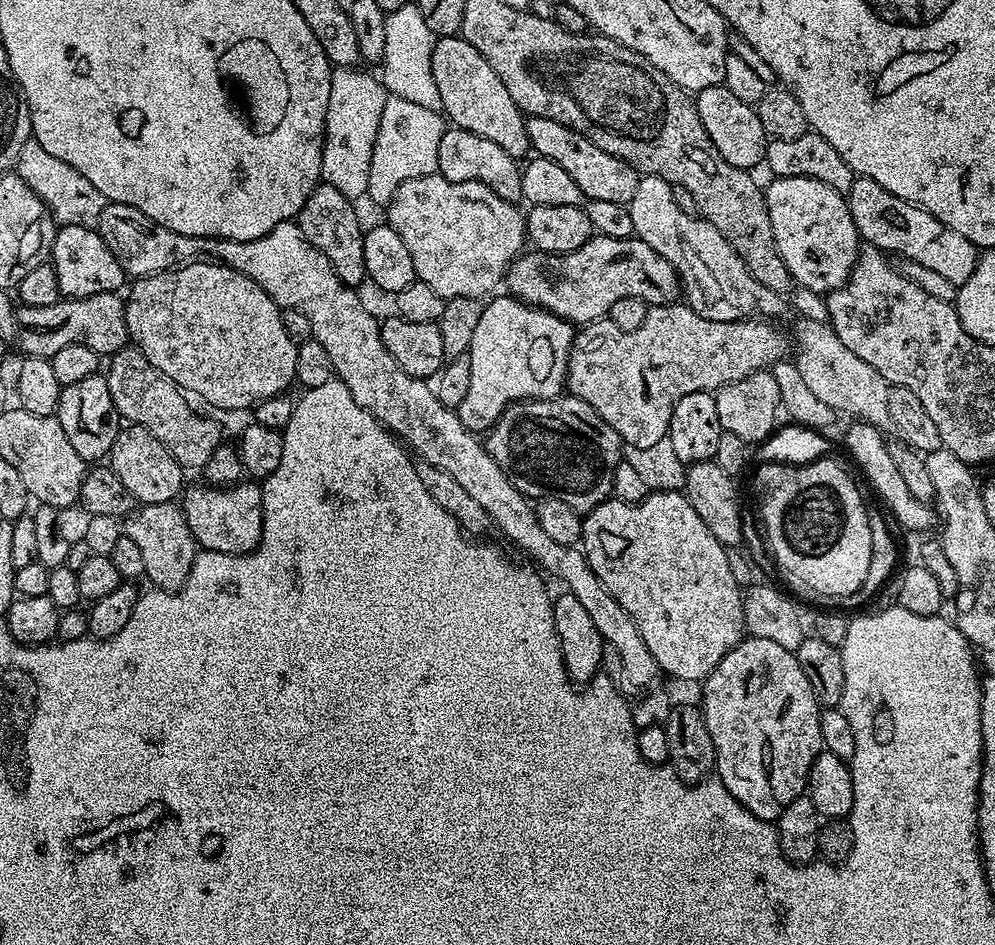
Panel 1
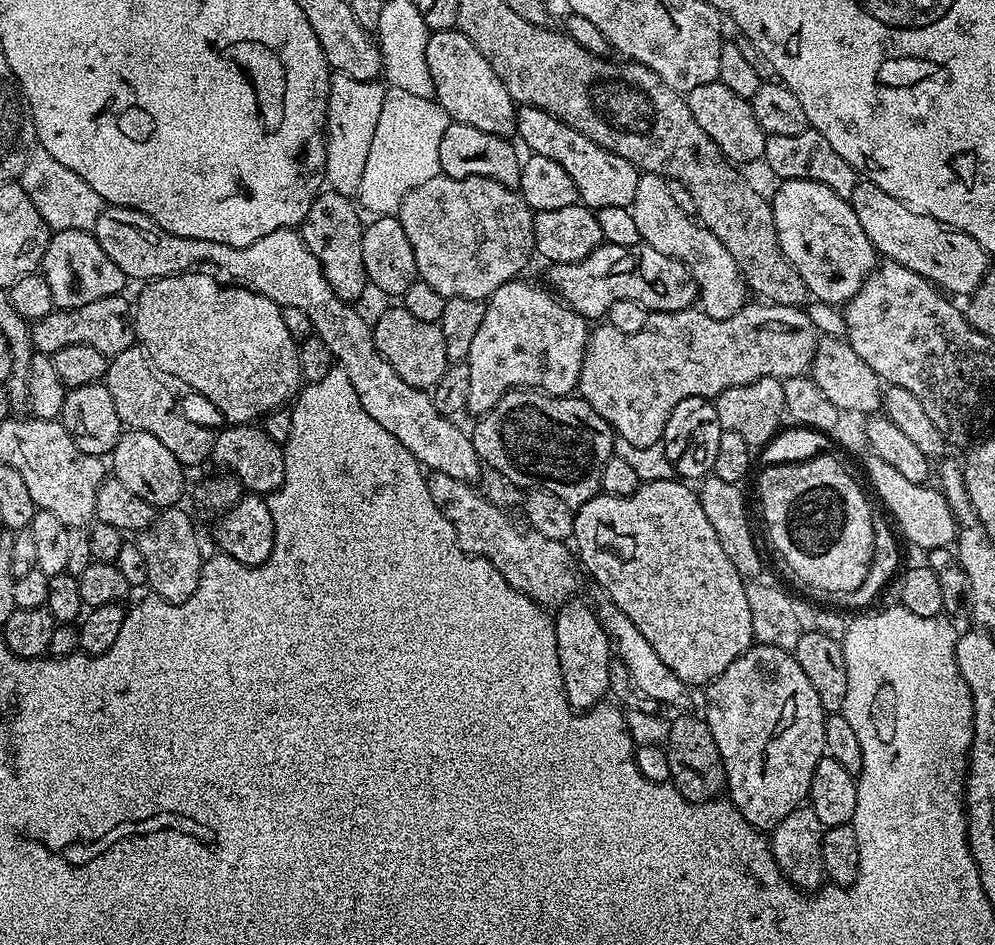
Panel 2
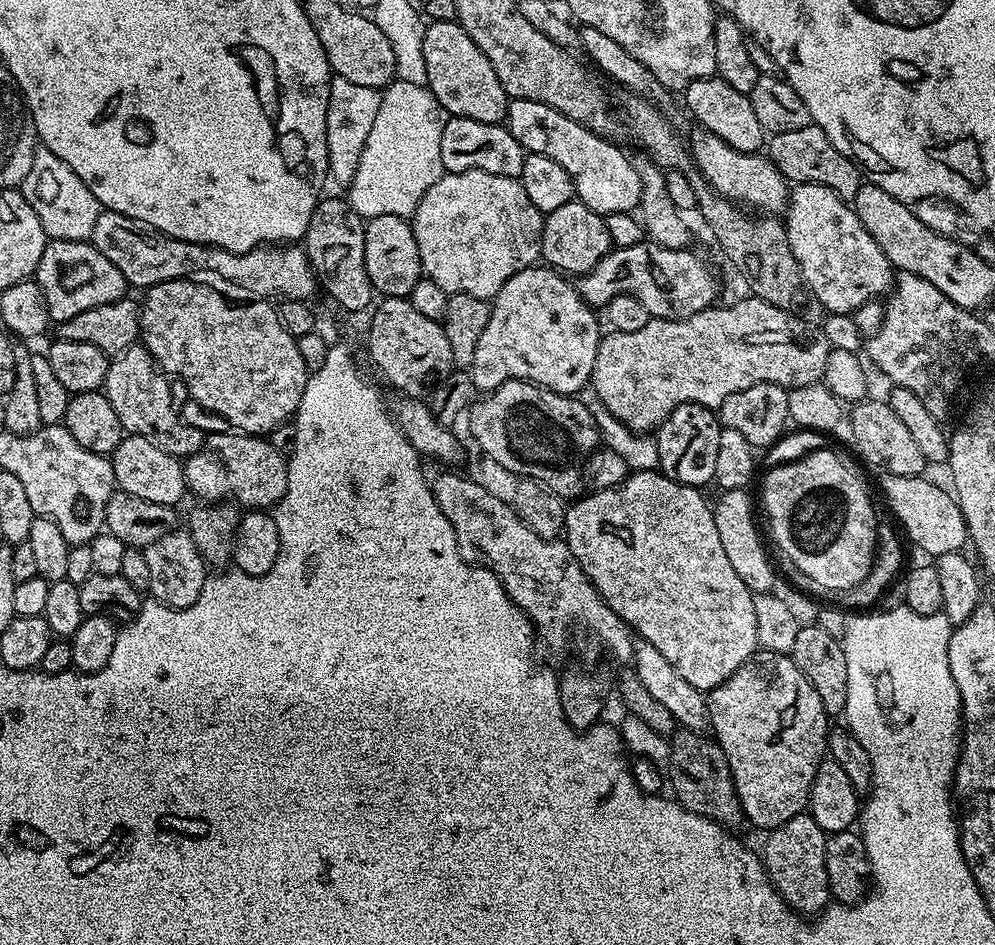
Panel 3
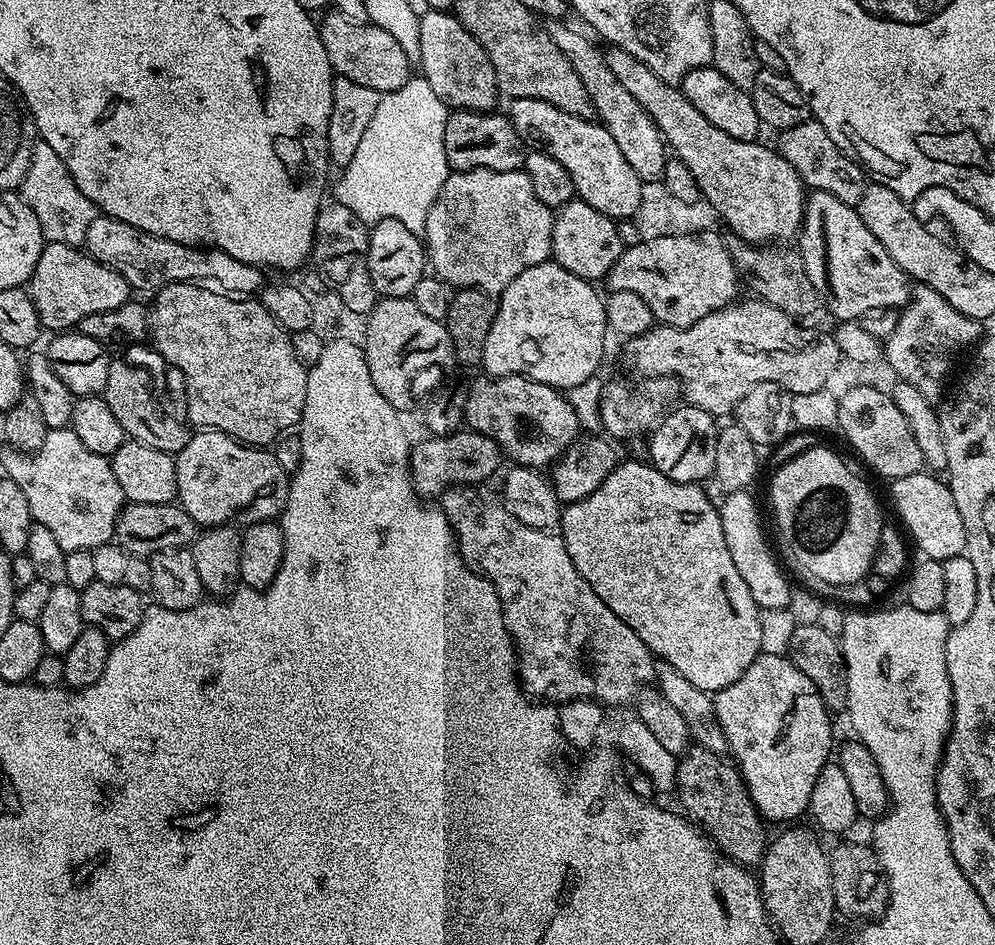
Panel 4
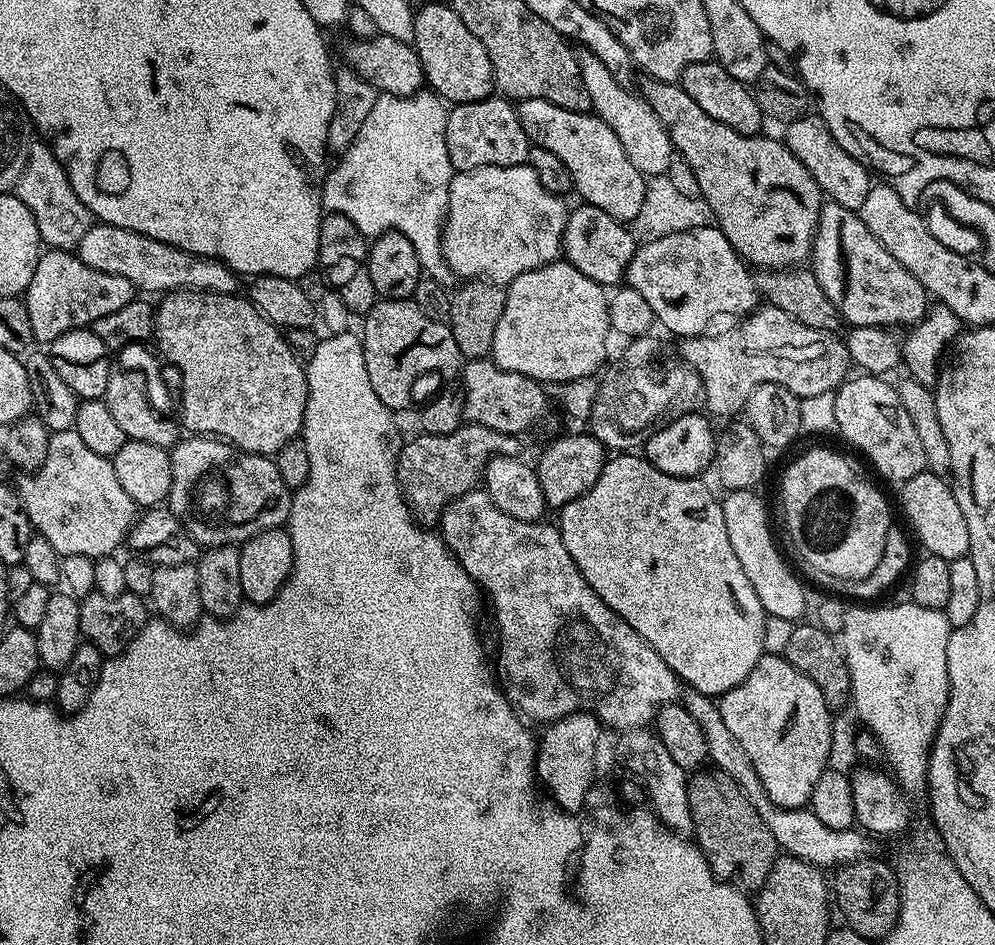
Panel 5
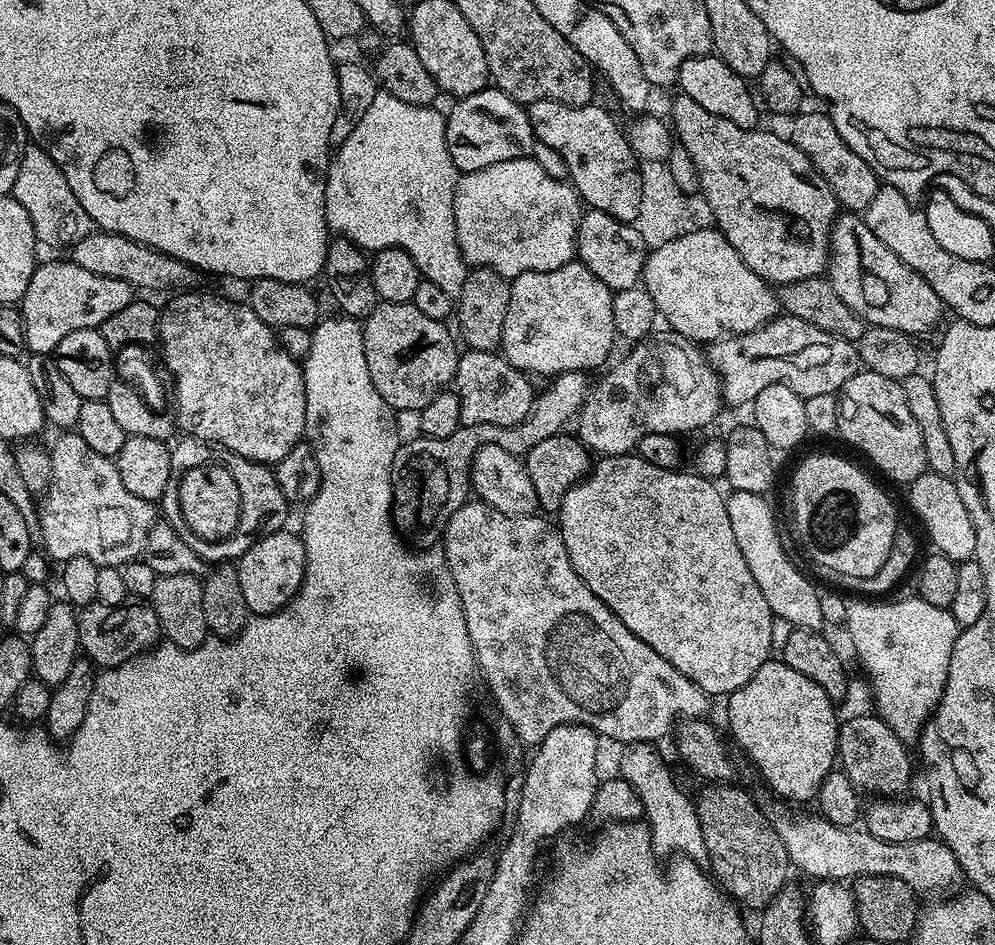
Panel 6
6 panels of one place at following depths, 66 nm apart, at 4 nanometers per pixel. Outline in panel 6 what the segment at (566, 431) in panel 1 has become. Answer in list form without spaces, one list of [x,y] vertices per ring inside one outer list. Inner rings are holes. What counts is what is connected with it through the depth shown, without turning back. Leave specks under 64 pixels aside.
[[[464,350],[456,367],[454,391],[460,399],[460,422],[466,424],[493,424],[514,426],[521,424],[534,407],[533,381],[519,372],[499,351]]]

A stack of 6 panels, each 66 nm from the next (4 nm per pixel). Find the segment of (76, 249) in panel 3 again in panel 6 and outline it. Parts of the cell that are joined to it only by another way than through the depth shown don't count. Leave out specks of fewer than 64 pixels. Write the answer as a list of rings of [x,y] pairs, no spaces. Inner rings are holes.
[[[71,258],[37,263],[30,286],[26,286],[26,294],[18,305],[24,323],[25,349],[38,356],[55,353],[58,342],[62,342],[70,330],[99,328],[110,314],[118,314],[132,299],[131,284],[102,274],[90,274],[90,270],[82,270]]]

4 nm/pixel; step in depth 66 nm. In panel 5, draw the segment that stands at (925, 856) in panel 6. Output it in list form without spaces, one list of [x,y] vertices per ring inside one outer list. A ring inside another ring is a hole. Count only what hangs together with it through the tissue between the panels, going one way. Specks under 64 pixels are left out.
[[[688,690],[683,693],[682,703],[690,714],[690,718],[694,718],[694,722],[698,722],[698,726],[702,726],[702,734],[706,734],[709,761],[719,771],[734,778],[734,782],[738,782],[738,786],[742,786],[742,794],[746,794],[746,798],[750,798],[750,806],[754,806],[754,810],[758,810],[762,822],[766,822],[766,826],[770,826],[770,834],[774,834],[777,845],[787,855],[802,859],[823,870],[832,870],[842,864],[853,864],[855,860],[865,859],[869,855],[869,837],[863,831],[857,830],[855,827],[846,830],[830,830],[830,826],[825,826],[807,807],[777,808],[774,802],[770,802],[770,798],[762,786],[762,780],[758,778],[758,772],[754,770],[750,758],[746,758],[746,750],[742,750],[742,746],[738,746],[734,734],[730,734],[726,721],[722,719],[719,703],[713,697]]]

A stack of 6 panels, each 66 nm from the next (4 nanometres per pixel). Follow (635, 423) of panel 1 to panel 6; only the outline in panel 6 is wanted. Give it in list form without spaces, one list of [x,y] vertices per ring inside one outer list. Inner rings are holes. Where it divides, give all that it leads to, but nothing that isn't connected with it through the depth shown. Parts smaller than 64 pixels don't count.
[[[787,314],[777,315],[775,320],[753,332],[728,334],[709,343],[706,355],[708,363],[715,367],[716,374],[720,377],[720,391],[725,405],[751,405],[756,396],[762,394],[762,390],[766,390],[766,386],[775,384],[790,386],[790,390],[794,390],[805,398],[820,394],[836,394],[862,368],[860,349],[853,341],[843,340],[834,334],[826,334],[826,330],[818,326],[810,326],[810,322],[802,322]]]

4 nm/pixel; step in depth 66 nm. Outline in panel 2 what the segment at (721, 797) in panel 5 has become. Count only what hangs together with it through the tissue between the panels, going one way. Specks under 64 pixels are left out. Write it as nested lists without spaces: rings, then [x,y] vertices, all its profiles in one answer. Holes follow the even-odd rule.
[[[703,715],[700,716],[676,716],[671,717],[668,725],[668,739],[666,751],[670,762],[670,781],[673,788],[677,788],[691,804],[701,804],[703,800],[717,799],[725,791],[724,767],[718,754],[718,745],[714,743],[714,734],[710,734],[710,726]]]

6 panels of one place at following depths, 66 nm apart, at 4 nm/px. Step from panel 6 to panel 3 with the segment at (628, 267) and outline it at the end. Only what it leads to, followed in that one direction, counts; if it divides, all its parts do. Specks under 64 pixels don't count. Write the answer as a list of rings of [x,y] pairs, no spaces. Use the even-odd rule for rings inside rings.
[[[578,199],[566,202],[566,206],[558,206],[558,210],[544,217],[540,255],[547,267],[555,268],[561,274],[571,274],[576,278],[583,276],[585,272],[594,270],[594,266],[598,266],[613,247],[607,219]]]

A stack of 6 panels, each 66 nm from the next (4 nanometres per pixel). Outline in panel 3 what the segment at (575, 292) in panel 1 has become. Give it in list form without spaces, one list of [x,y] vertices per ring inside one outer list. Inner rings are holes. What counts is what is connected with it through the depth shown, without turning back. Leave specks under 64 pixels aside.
[[[645,242],[638,246],[626,246],[625,248],[613,247],[611,252],[594,266],[594,270],[585,272],[579,277],[578,287],[580,297],[590,306],[603,306],[610,302],[610,298],[618,298],[622,294],[630,294],[646,306],[649,317],[658,320],[681,320],[690,318],[702,310],[713,307],[716,300],[716,276],[712,268],[699,256],[687,248],[664,248],[661,244]]]

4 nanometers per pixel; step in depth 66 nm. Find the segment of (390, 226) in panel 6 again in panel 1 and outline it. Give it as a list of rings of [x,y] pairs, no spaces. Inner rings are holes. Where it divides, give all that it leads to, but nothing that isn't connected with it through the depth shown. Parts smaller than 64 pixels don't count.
[[[389,95],[382,110],[382,119],[379,122],[378,138],[375,139],[374,152],[371,155],[370,182],[368,183],[368,195],[380,206],[387,205],[393,194],[397,192],[398,186],[410,178],[435,175],[438,170],[438,143],[441,141],[441,134],[444,131],[443,117],[432,110],[416,102],[410,102],[408,97]]]

